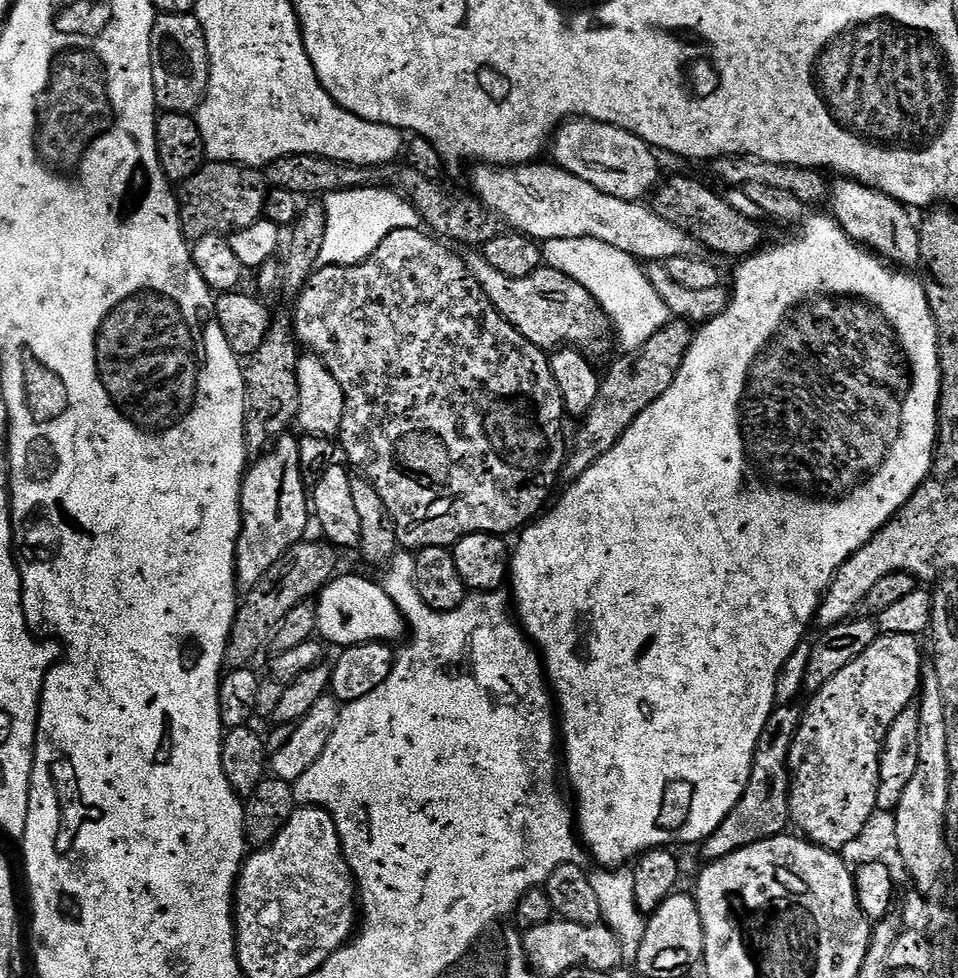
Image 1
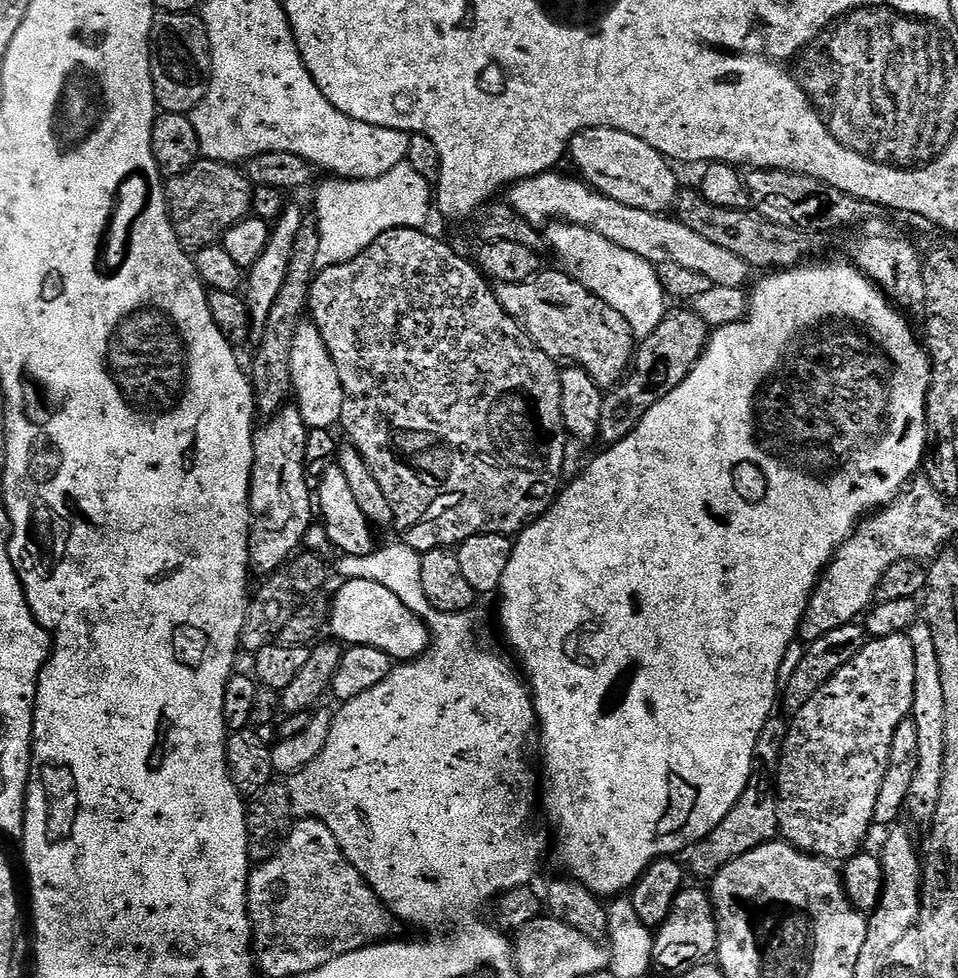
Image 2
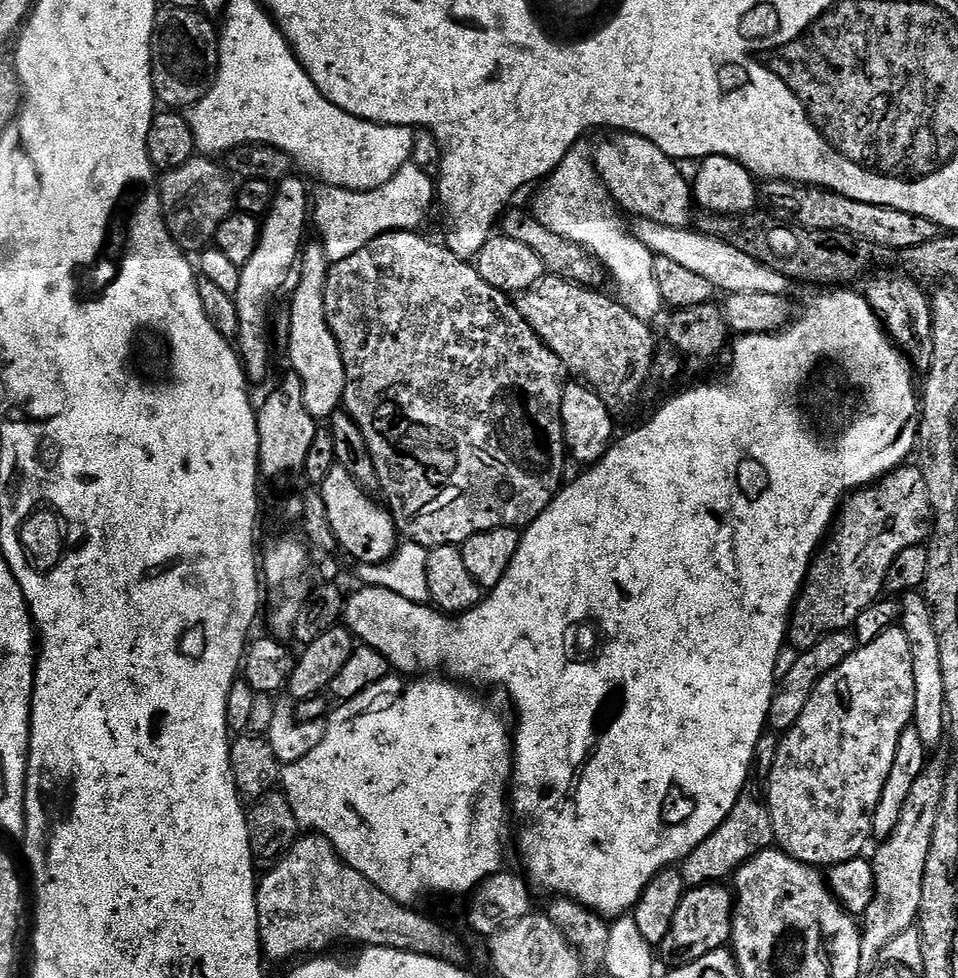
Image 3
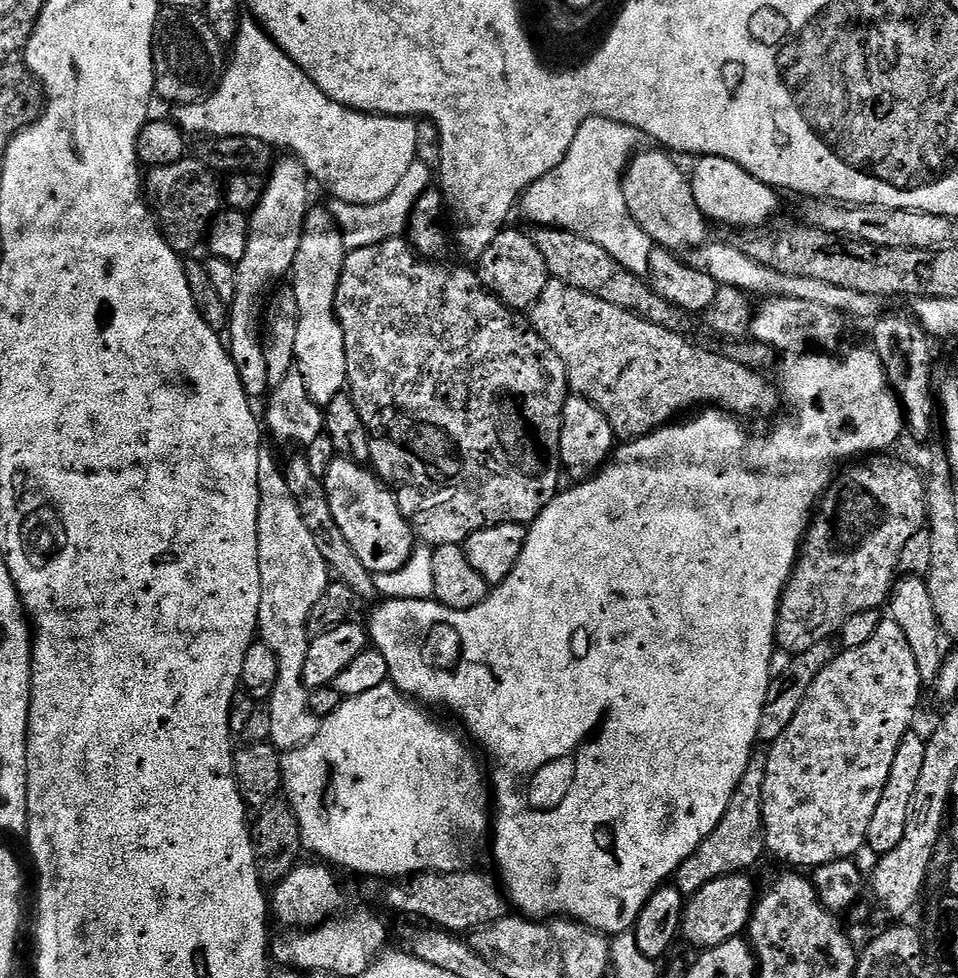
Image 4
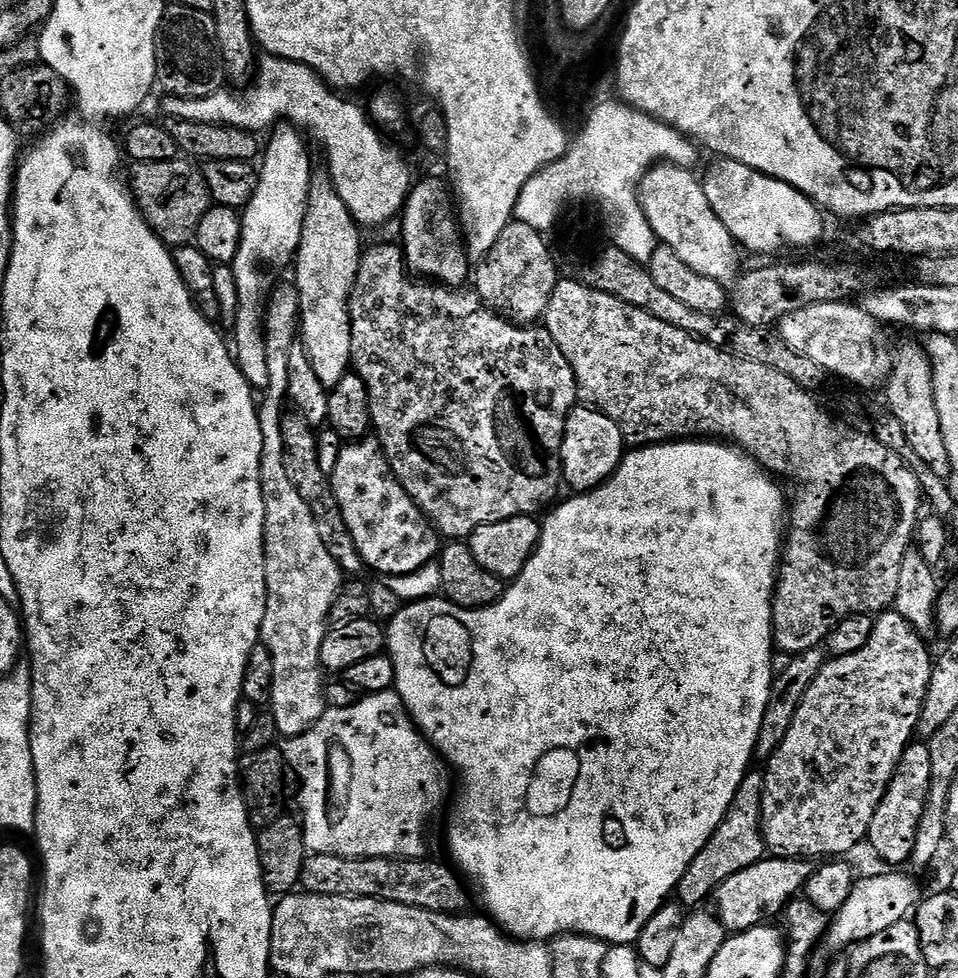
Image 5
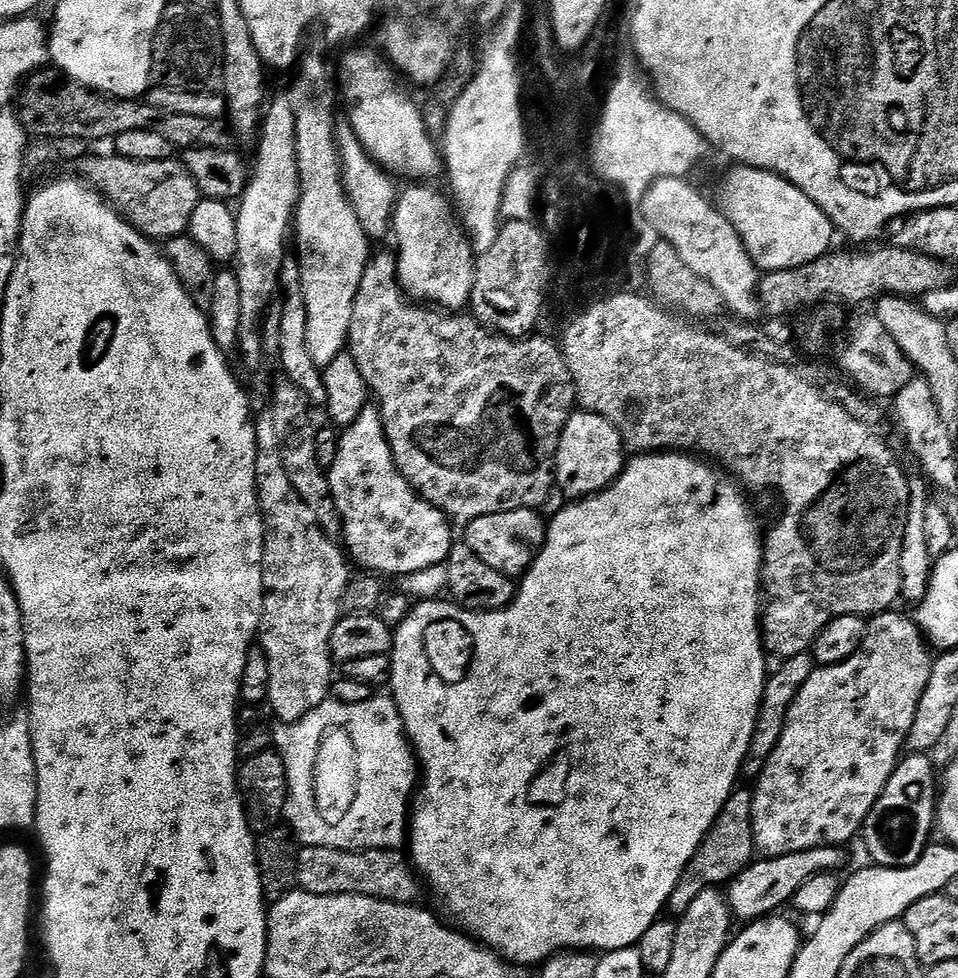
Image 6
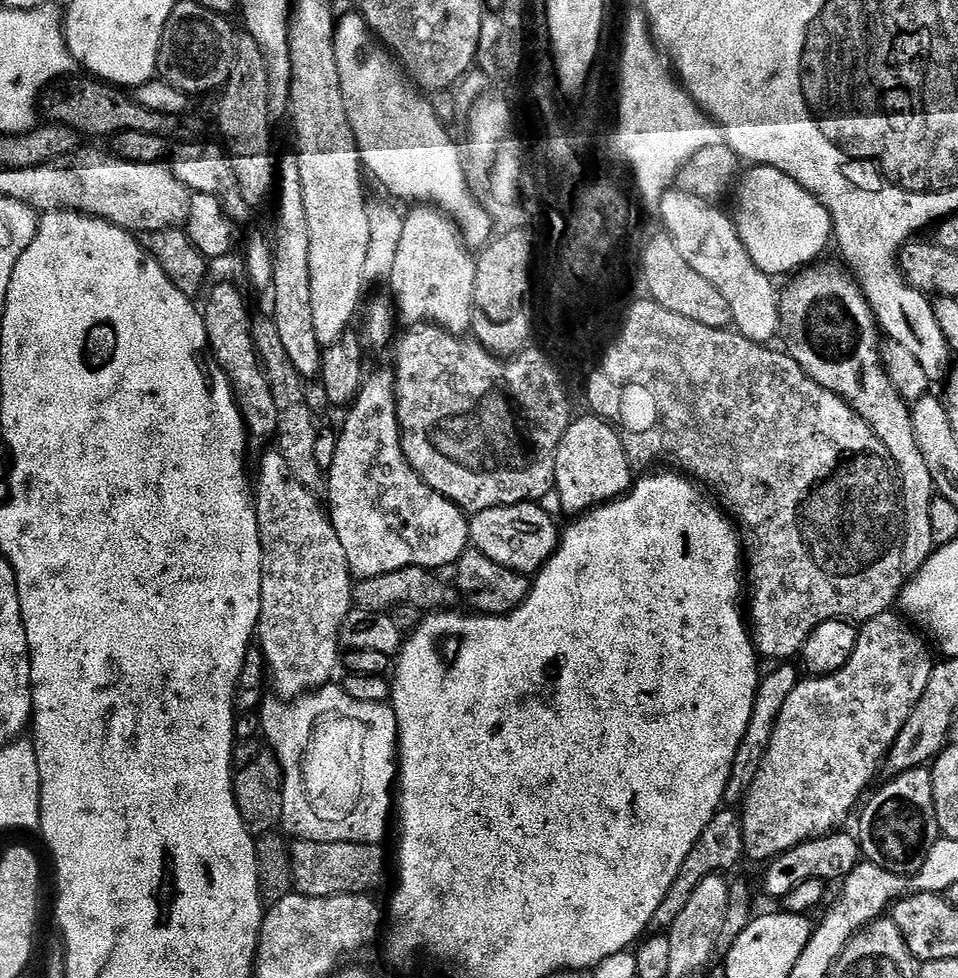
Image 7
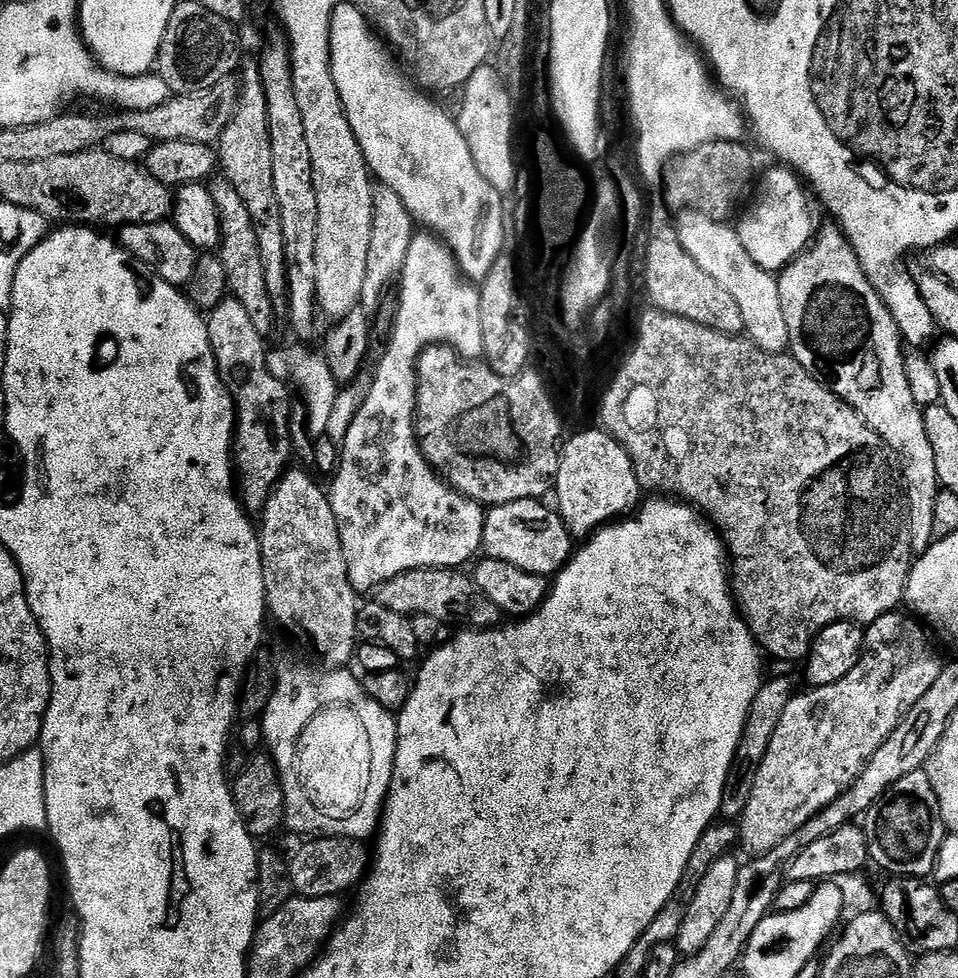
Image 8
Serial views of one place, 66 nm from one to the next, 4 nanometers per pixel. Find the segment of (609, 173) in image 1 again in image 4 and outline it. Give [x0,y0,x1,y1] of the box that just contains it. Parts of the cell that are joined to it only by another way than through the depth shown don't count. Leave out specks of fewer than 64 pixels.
[622,151,709,250]

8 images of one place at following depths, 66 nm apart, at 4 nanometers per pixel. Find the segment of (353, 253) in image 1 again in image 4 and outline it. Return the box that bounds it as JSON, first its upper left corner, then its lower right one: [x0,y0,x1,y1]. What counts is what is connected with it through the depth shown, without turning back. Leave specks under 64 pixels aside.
[330,158,434,250]

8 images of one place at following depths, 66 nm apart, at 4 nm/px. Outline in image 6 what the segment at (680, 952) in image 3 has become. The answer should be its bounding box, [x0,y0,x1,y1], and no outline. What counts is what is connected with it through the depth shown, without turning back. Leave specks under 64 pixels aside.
[726,846,845,922]

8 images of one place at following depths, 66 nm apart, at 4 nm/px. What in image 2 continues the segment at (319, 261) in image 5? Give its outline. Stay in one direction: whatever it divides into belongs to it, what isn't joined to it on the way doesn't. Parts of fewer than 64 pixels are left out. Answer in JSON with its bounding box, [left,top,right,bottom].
[290,322,346,429]

